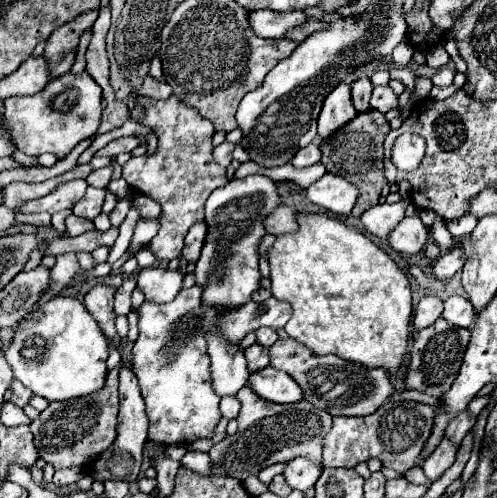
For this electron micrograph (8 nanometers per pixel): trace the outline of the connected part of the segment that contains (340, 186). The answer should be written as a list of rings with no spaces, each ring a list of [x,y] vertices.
[[[324,174],[310,188],[306,188],[306,196],[316,206],[322,206],[340,216],[348,216],[358,198],[358,188],[340,176]]]

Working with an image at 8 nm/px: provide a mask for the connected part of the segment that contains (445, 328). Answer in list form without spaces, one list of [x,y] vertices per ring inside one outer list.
[[[438,318],[432,326],[414,332],[414,344],[410,352],[410,366],[406,374],[406,386],[412,390],[426,392],[430,396],[442,396],[450,386],[452,380],[460,372],[460,364],[470,340],[470,330],[452,326],[444,318]]]

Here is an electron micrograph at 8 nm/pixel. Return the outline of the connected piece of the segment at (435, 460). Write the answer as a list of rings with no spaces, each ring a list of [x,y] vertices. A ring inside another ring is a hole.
[[[444,438],[440,442],[440,446],[432,452],[432,456],[422,466],[422,470],[424,470],[424,474],[426,474],[426,478],[430,482],[438,480],[452,466],[454,456],[456,456],[456,450],[458,450],[458,446],[452,446],[452,442],[448,438]]]

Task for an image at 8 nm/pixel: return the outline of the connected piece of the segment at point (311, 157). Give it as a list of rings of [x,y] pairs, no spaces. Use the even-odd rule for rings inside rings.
[[[314,140],[312,144],[308,144],[306,148],[302,148],[294,158],[292,158],[292,164],[294,168],[306,168],[306,166],[312,166],[320,160],[320,150],[318,150],[318,142]]]

